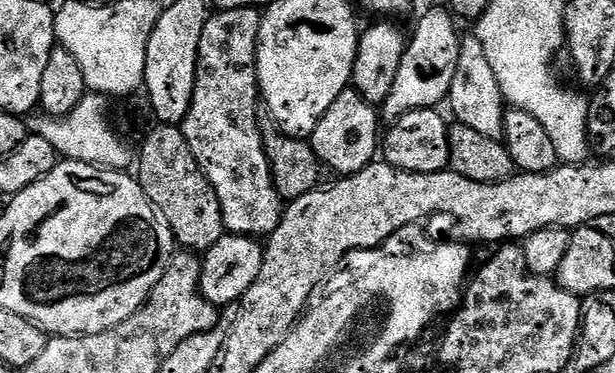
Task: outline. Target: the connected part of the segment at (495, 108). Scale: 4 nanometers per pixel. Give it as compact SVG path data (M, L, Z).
M476 35L466 36L459 42L456 74L446 98L447 104L456 117L455 122L468 126L484 137L501 140L506 102L499 82L488 63L487 54Z

